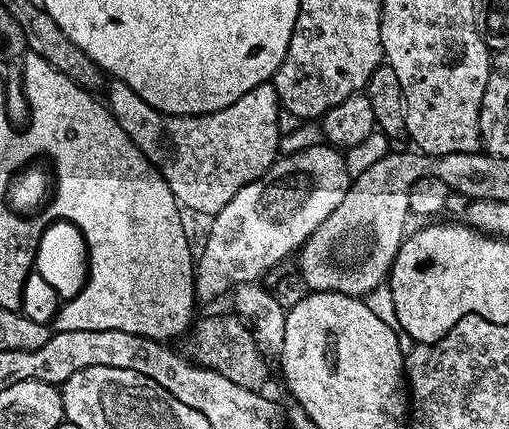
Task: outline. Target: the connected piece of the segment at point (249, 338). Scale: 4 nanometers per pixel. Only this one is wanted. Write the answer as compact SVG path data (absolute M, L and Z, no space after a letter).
M231 313L201 319L194 324L185 348L190 358L201 367L221 373L241 388L262 392L269 379L269 365L266 361L268 358L260 350L259 343L248 324Z

